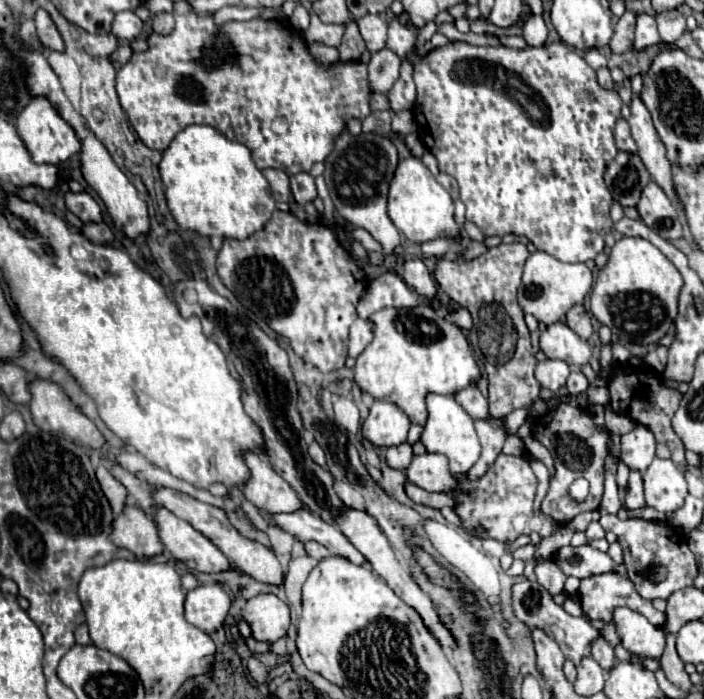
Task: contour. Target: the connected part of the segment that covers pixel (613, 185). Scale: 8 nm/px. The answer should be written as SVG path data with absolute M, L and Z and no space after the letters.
M618 152L604 176L610 194L622 206L636 206L642 188L650 182L650 174L638 154Z

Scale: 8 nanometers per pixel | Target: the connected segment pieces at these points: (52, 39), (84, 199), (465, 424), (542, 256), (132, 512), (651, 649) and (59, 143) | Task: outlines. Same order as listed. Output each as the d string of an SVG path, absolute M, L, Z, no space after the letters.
M38 10L34 16L36 22L36 30L38 30L38 38L42 42L42 46L50 48L50 50L58 50L64 52L64 42L60 38L60 32L56 28L56 24L50 20L46 10Z
M66 192L64 194L66 208L76 214L84 224L86 222L102 222L102 210L98 202L88 192Z
M428 394L426 396L426 408L428 408L428 418L420 436L420 442L428 452L440 452L446 454L450 460L450 472L468 472L476 460L480 458L480 442L474 430L474 420L470 414L454 400L454 396L444 396L444 394Z
M536 250L524 264L522 284L518 288L518 302L522 304L524 312L530 312L532 316L536 316L538 322L544 322L548 326L554 324L556 320L564 320L566 312L572 306L582 304L590 288L592 272L586 264L564 264L550 254Z
M124 506L122 514L112 520L110 542L130 550L136 558L152 558L164 550L152 518L134 506Z
M618 606L614 610L614 624L620 644L634 656L660 658L664 652L664 632L652 626L640 612Z
M34 98L16 116L16 130L36 164L60 164L80 150L80 142L74 134L74 130L58 116L58 112L50 106L50 102L46 98Z

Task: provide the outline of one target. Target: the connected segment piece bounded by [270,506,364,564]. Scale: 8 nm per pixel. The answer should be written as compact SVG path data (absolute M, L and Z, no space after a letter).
M306 506L290 514L272 514L270 526L276 526L302 542L316 540L324 544L330 550L330 554L346 556L354 564L364 562L364 556L346 540L346 536L340 532L340 528L334 522L322 520L320 516L310 512Z

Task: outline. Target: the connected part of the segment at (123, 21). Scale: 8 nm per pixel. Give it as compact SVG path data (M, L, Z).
M118 12L112 22L112 34L120 40L134 40L142 32L142 20L134 12Z

